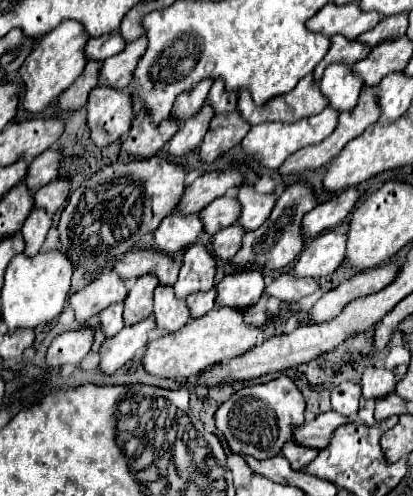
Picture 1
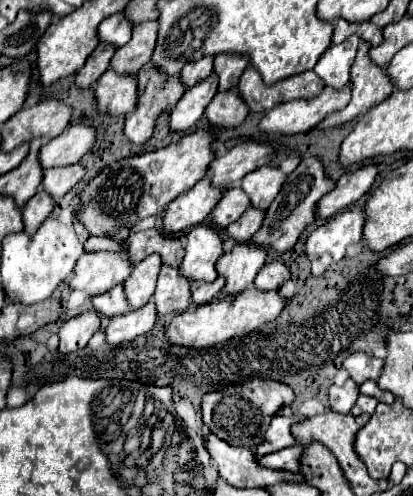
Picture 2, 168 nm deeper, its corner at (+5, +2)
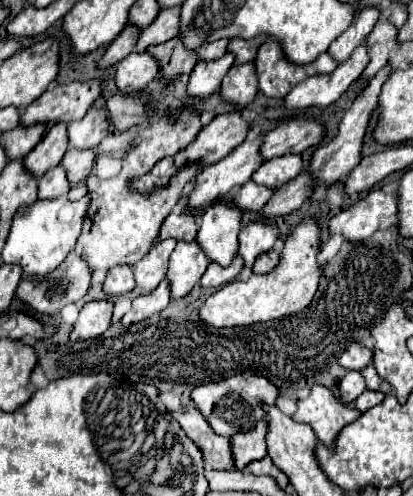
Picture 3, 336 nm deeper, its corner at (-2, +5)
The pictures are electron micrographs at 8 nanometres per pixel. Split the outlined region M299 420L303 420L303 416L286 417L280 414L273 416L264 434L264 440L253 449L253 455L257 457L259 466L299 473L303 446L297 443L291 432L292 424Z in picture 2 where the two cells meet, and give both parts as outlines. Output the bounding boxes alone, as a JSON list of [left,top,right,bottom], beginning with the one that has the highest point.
[[253,414,303,459],[257,443,303,473]]

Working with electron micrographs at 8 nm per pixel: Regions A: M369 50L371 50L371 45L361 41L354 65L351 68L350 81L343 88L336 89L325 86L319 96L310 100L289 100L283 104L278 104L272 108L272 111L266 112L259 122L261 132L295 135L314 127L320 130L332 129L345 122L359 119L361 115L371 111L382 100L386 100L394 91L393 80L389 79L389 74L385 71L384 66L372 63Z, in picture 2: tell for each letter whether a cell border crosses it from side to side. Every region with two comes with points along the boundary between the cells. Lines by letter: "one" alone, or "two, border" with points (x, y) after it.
A: two, border (350, 80), (351, 94), (347, 103), (341, 109), (331, 112), (316, 127)

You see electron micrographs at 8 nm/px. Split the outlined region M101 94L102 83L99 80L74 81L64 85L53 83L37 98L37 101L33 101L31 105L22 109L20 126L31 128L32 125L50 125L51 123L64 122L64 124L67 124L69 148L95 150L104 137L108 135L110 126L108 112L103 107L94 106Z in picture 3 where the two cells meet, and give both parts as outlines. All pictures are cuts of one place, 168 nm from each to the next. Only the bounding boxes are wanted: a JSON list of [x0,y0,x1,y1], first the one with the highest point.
[[20,80,102,126],[67,107,110,150]]

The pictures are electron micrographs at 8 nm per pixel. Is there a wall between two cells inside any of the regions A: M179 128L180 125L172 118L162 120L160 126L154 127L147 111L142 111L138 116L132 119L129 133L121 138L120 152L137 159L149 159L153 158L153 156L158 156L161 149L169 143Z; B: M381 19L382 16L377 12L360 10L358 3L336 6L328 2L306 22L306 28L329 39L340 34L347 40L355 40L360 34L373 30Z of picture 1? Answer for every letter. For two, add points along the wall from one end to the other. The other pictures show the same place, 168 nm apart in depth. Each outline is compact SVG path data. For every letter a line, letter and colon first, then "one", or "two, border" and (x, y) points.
A: one
B: one

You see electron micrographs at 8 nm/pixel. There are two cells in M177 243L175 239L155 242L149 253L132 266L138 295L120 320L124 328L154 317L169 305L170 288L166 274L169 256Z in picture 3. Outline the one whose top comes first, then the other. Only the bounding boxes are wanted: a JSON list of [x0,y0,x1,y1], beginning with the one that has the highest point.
[[132,239,177,293],[120,280,170,328]]

